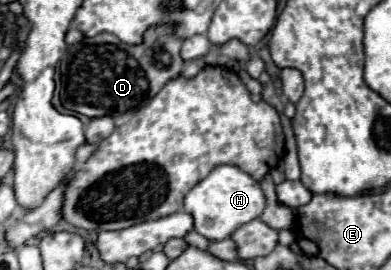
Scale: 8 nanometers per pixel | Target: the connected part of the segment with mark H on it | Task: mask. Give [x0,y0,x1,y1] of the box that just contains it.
[184,166,264,240]

